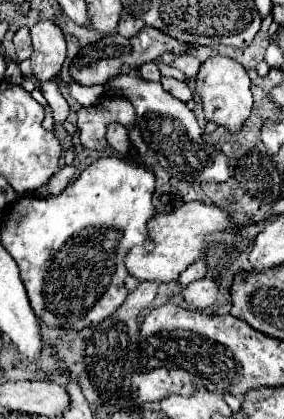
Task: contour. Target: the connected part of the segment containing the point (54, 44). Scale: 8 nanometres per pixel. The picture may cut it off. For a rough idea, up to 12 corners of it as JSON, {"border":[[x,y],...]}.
{"border":[[52,20],[30,28],[32,70],[54,78],[66,60],[66,40]]}

